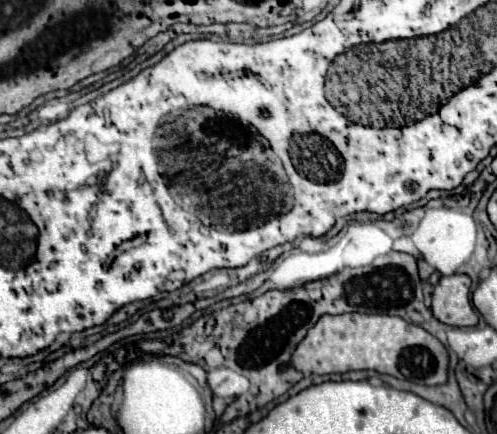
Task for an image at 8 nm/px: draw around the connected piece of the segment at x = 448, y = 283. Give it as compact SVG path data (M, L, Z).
M463 274L443 276L439 284L433 288L433 304L431 304L433 316L447 326L459 328L475 326L479 318L469 302L469 288L471 288L469 276Z

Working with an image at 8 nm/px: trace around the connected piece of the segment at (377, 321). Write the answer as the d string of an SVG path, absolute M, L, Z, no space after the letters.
M339 314L321 316L293 352L293 368L303 374L343 374L349 370L375 370L415 384L445 384L449 356L445 346L421 326L397 316Z

